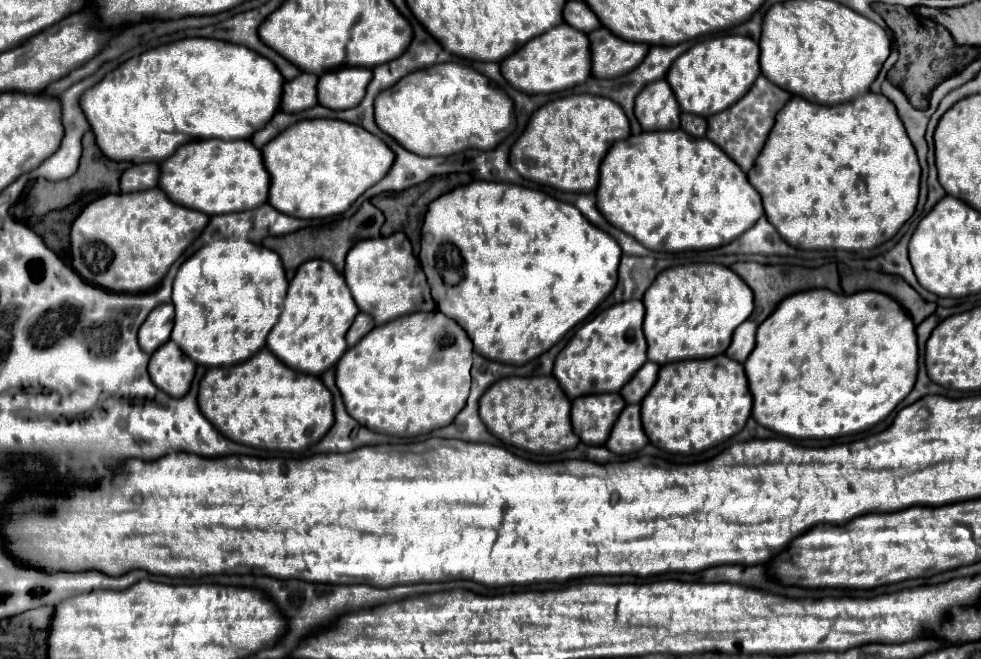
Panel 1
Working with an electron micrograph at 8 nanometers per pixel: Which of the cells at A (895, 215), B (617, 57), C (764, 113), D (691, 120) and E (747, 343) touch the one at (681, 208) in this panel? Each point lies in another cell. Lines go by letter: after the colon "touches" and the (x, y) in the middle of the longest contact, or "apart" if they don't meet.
A: touches (756, 191)
B: apart
C: touches (726, 154)
D: touches (690, 134)
E: apart

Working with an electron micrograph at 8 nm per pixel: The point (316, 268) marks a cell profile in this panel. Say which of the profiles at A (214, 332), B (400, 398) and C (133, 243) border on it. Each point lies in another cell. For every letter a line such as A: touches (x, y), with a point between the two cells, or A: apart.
A: touches (280, 314)
B: touches (341, 357)
C: apart

